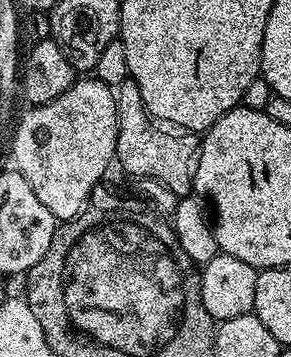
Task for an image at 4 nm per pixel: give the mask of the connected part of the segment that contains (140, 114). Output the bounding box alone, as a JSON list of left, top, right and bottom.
[115,78,200,197]

